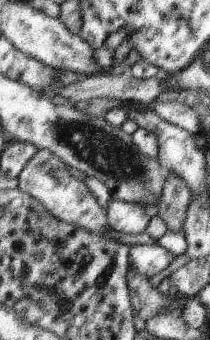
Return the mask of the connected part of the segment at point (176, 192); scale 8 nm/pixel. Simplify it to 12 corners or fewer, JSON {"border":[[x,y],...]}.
{"border":[[167,174],[156,214],[168,231],[182,229],[189,198],[186,183]]}

